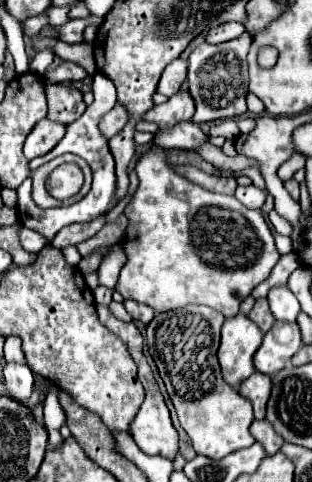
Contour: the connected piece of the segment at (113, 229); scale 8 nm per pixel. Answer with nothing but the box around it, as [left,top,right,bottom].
[78,214,128,256]

